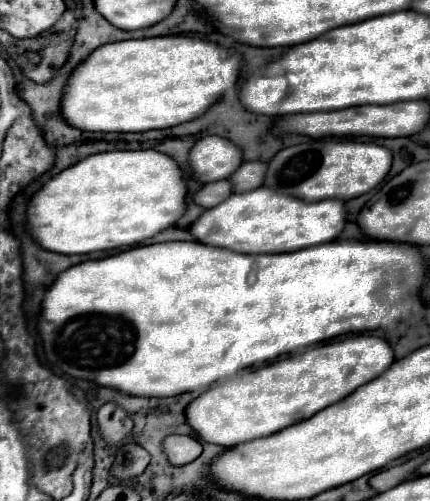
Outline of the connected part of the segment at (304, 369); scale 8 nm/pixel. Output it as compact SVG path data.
M357 335L331 341L221 381L185 407L185 419L203 441L233 447L309 419L317 411L353 393L359 385L379 377L393 361L393 349L381 337Z

